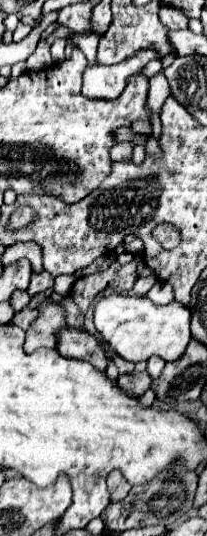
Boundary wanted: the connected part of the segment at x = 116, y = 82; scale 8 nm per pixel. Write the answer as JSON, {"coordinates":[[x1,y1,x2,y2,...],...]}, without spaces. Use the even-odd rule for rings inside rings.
{"coordinates":[[147,49,117,65,87,65,83,73,83,95,87,99,117,99,125,89,127,79,141,71,151,59,157,59,157,53]]}

